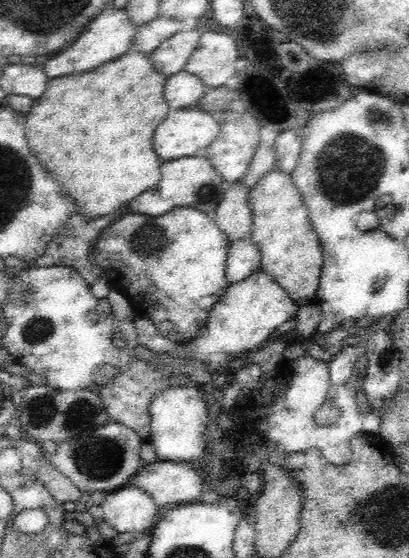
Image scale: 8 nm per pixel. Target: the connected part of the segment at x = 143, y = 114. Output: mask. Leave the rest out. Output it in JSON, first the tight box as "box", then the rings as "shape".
{"box":[25,50,169,219],"shape":[[[129,50],[120,58],[92,72],[60,76],[48,82],[44,96],[32,106],[25,120],[26,142],[44,170],[74,198],[76,210],[88,219],[124,211],[126,205],[161,179],[161,159],[152,148],[156,126],[166,118],[169,106],[162,100],[167,76],[158,72],[149,55]]]}

